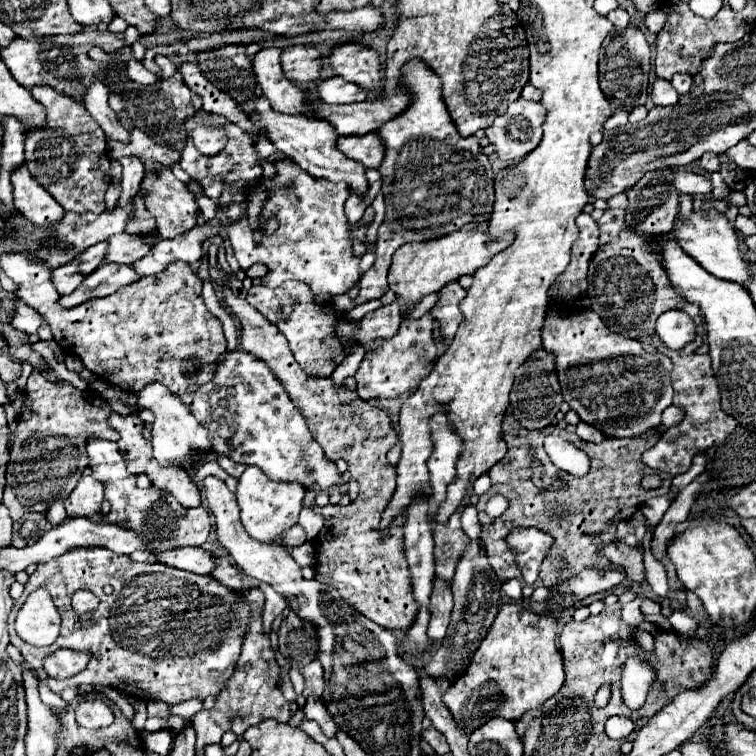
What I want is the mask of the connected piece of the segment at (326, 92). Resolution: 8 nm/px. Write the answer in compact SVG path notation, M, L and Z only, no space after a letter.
M339 76L321 80L317 84L317 94L323 102L329 102L329 104L349 104L349 102L365 100L365 92L359 86L345 82Z

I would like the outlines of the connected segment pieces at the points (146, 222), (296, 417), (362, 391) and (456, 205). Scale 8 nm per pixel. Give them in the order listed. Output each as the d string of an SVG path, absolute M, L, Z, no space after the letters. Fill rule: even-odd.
M149 214L145 218L131 218L125 232L129 232L129 234L153 234L155 232L155 220L149 218Z
M243 350L225 352L219 358L213 380L195 390L191 412L209 430L211 444L217 454L229 456L235 462L255 464L271 480L281 480L281 482L295 480L295 482L303 484L305 488L313 488L315 492L319 492L319 490L329 492L333 484L339 484L341 492L347 492L347 486L341 482L341 474L337 472L335 464L323 456L323 450L319 444L313 444L311 434L307 430L307 422L299 414L299 410L295 408L291 398L287 396L281 380L277 380L273 376L273 372L269 372L269 368L267 368L267 364L263 364L263 360L251 356L249 352L243 352Z
M431 310L417 320L405 318L399 332L391 340L377 344L375 350L361 360L359 370L355 374L357 394L363 400L395 398L419 386L419 382L431 372L437 358L437 340L433 338L433 324L435 318L431 316Z
M409 60L401 68L399 88L409 94L409 106L383 124L377 136L383 140L385 158L379 166L387 214L375 244L375 264L361 276L357 304L381 298L387 290L387 270L393 252L407 242L433 240L451 234L465 224L487 222L493 208L493 168L477 136L461 136L453 124L441 92L441 78L423 60Z

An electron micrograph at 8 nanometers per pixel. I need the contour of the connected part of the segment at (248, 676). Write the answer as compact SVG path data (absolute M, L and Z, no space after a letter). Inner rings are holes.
M253 588L243 600L249 602L251 606L251 622L249 622L249 632L243 638L243 650L235 666L235 676L227 682L227 688L217 696L217 702L211 710L201 710L195 714L191 720L191 726L197 732L197 744L195 752L203 752L207 744L219 744L223 732L233 730L237 736L243 734L249 726L255 726L267 718L273 718L277 722L287 722L295 710L295 702L287 702L279 690L279 666L275 660L275 652L271 650L269 636L263 634L261 626L261 610L265 604L263 592L259 588Z

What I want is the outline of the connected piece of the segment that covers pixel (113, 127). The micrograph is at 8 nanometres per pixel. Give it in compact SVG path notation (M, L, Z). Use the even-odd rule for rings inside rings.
M91 80L87 92L83 94L83 102L89 114L99 122L99 126L107 134L107 138L115 138L121 142L129 140L129 132L123 128L123 124L119 124L117 114L109 106L109 88L101 80Z

